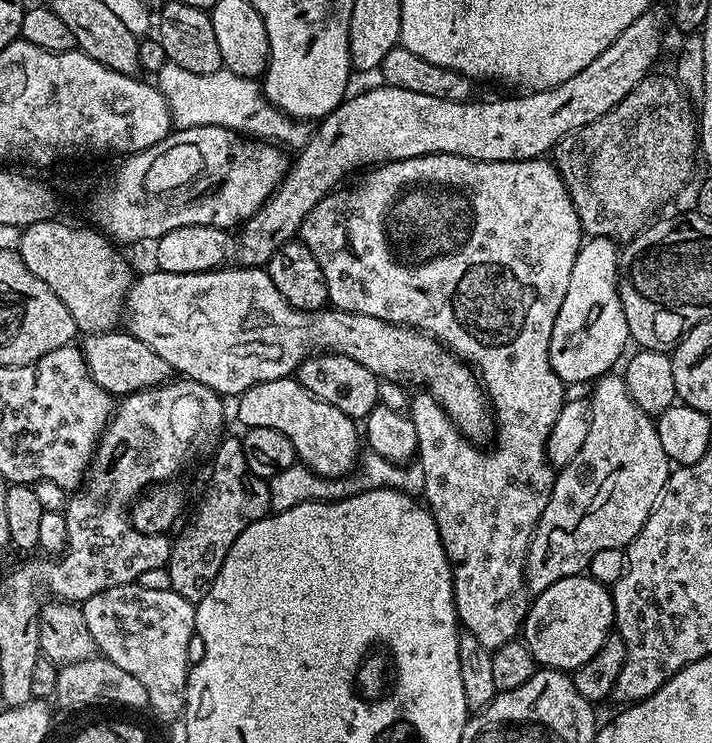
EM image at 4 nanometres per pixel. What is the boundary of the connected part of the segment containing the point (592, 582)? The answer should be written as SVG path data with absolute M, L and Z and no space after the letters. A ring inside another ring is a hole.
M589 574L562 578L562 582L535 593L524 617L522 640L540 668L571 674L598 654L613 631L615 618L609 585L600 584Z

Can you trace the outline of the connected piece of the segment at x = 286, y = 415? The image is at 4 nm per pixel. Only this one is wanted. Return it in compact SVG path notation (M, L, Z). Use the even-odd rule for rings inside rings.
M285 378L250 386L250 390L240 393L235 404L236 416L245 429L266 426L278 430L278 434L286 434L290 446L294 446L297 461L320 476L349 475L362 455L357 421L342 414L338 406L330 406L330 402L322 402L309 394L299 379Z

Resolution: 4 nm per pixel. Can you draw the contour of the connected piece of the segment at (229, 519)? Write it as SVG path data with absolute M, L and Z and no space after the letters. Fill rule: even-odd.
M239 435L228 436L212 456L212 473L208 476L208 489L192 516L192 521L179 529L180 537L172 540L172 553L168 559L168 572L172 591L182 594L194 605L199 604L210 590L230 546L254 522L270 512L270 490L265 477L254 474L246 462L244 442Z

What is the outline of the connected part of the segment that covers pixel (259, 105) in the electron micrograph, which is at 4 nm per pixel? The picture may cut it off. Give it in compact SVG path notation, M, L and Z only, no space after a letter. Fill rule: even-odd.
M167 62L159 72L155 73L154 83L166 98L166 106L172 115L176 128L193 128L194 126L222 126L245 137L271 142L277 146L289 144L293 150L308 143L312 137L313 125L303 120L293 120L291 116L275 108L264 96L264 89L251 76L239 76L223 67L214 74L194 74L191 70L182 70L182 66Z

